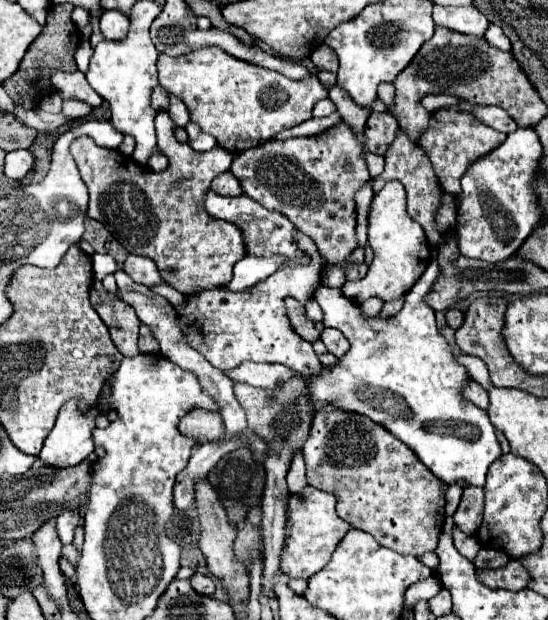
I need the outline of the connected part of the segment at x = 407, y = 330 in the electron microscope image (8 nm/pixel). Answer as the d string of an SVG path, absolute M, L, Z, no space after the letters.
M434 259L430 261L426 271L406 293L406 303L402 311L390 319L384 319L380 315L366 317L358 303L344 297L342 289L326 289L324 285L320 285L314 293L314 299L324 311L324 325L340 329L344 337L350 341L348 353L338 363L330 367L322 367L316 377L302 377L300 373L294 373L290 367L284 367L284 365L246 361L236 369L226 371L226 375L232 381L260 387L270 395L274 395L292 377L300 377L306 383L310 405L314 413L326 405L334 405L340 411L366 415L374 423L388 429L402 443L406 443L420 457L420 461L444 483L454 483L458 479L464 479L470 485L482 487L490 463L502 455L502 449L496 439L496 429L492 427L488 419L488 413L478 409L474 403L462 397L462 387L470 381L468 371L454 361L450 347L446 347L446 339L434 327L434 311L422 301L422 297L427 295L432 285L436 283L436 279L438 279L438 261Z

